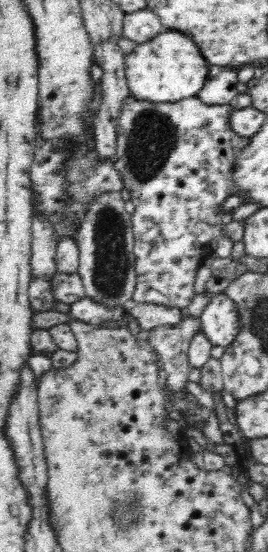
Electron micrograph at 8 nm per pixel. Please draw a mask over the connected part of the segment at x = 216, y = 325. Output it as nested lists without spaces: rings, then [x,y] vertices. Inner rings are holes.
[[[224,293],[215,295],[208,301],[198,320],[200,332],[213,347],[226,348],[238,335],[237,308]]]

